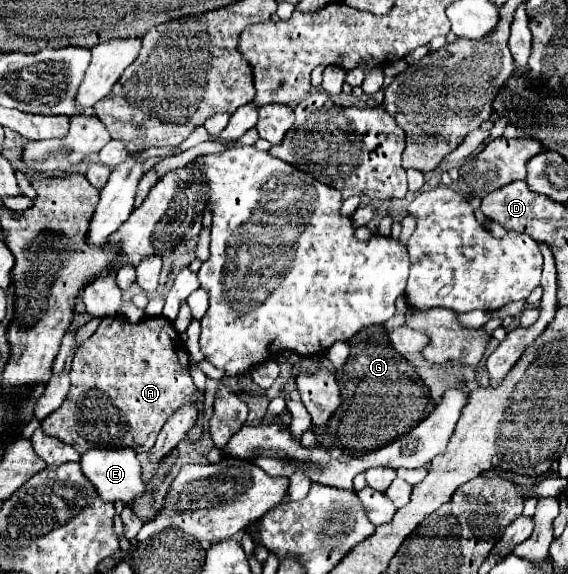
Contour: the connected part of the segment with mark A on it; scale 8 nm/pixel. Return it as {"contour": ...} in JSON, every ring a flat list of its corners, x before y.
{"contour":[[163,316,157,318,143,318,137,324,131,324,123,318,103,318,97,332,77,348,73,366,71,366,71,388,55,412,51,412,43,422,41,428,47,436,53,436,65,444,71,444,79,454,101,448,101,450,117,450,121,446,133,446,137,454,147,452,175,410,185,402,195,402,199,410,199,418,195,426,185,434,185,442,199,442,203,436,203,402,205,394,193,384,189,376,189,354,179,338,179,332,173,324]]}

